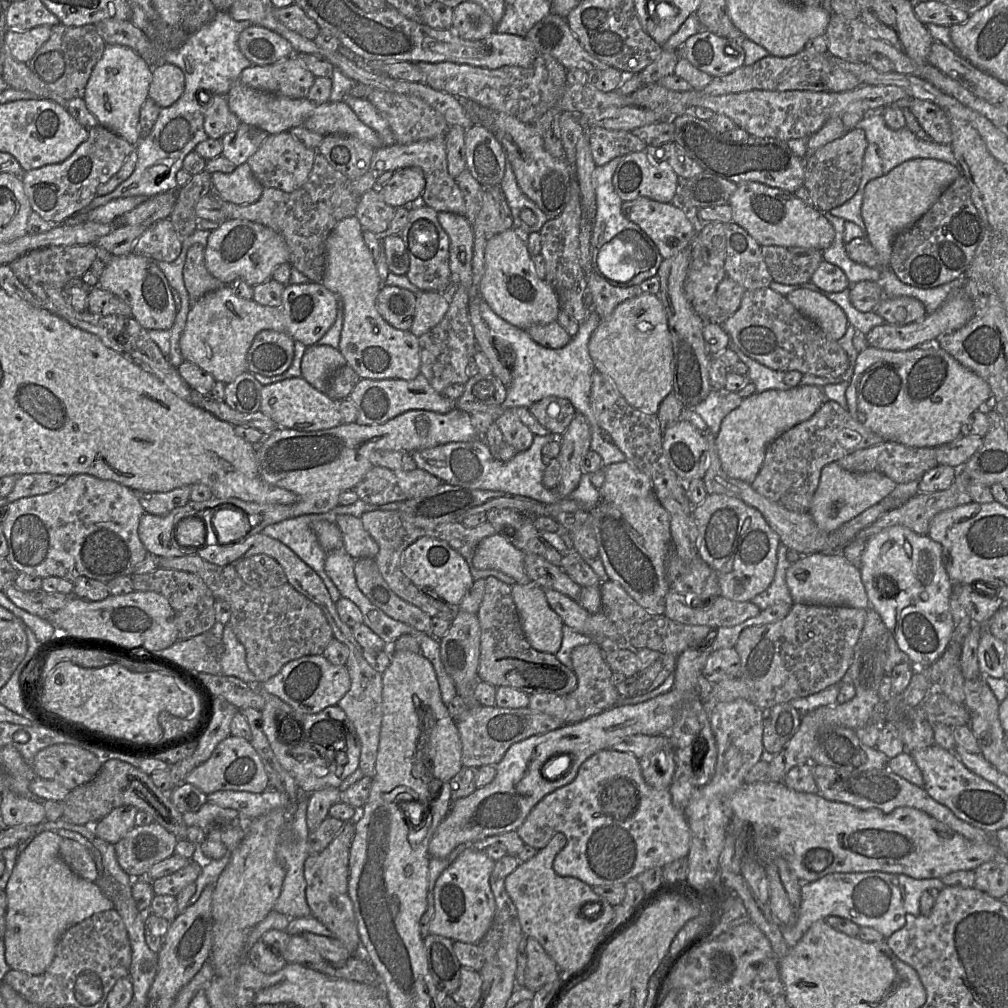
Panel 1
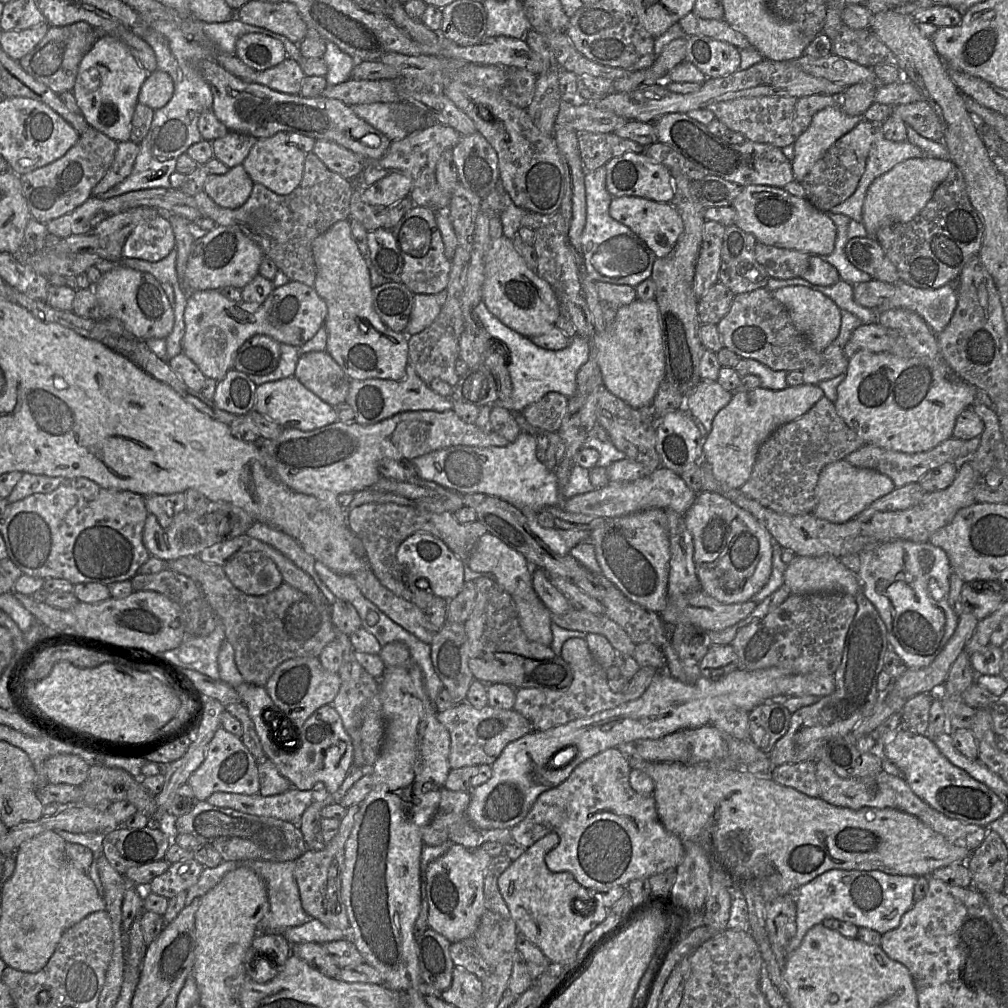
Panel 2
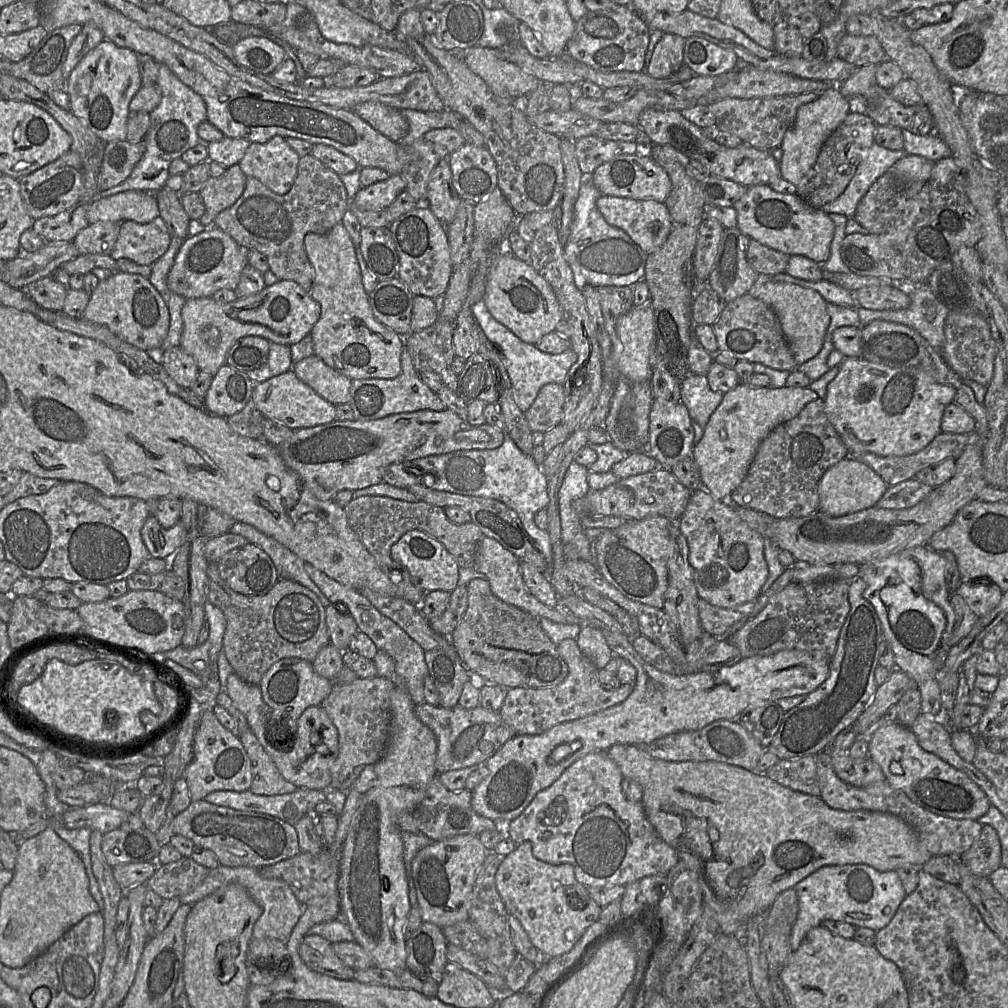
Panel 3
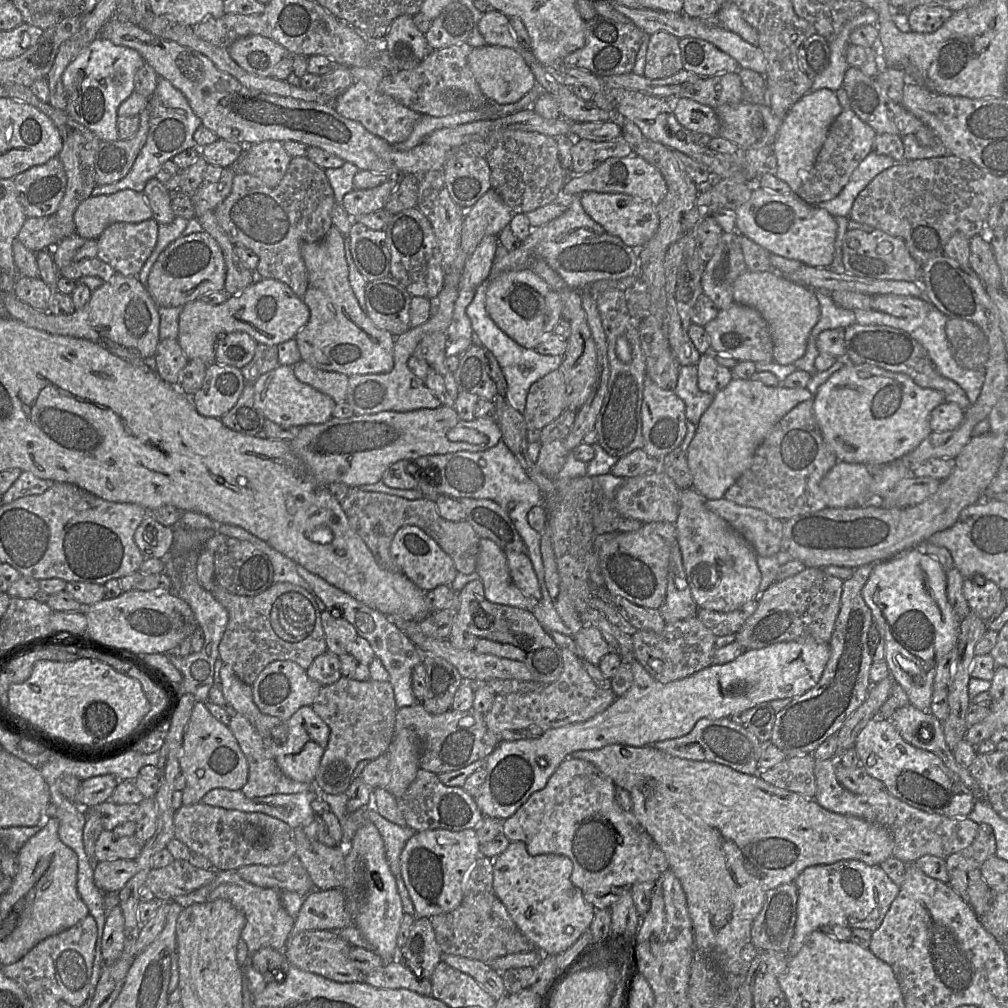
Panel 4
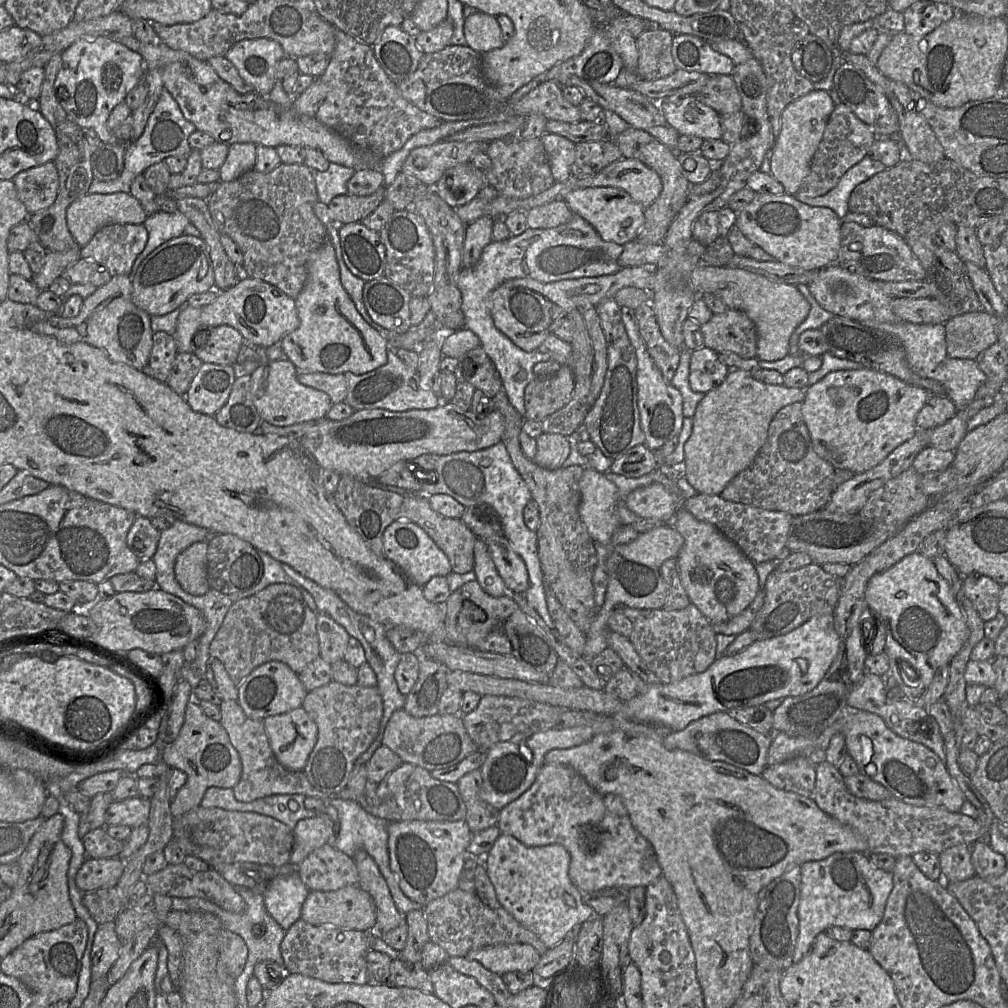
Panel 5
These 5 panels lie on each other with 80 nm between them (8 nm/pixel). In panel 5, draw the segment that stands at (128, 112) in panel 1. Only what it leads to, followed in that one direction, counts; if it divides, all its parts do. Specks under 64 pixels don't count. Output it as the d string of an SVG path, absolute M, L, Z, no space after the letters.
M107 37L78 40L61 52L62 66L54 82L55 94L67 118L93 130L103 143L115 143L107 126L112 109L124 101L127 93L143 76L143 57L119 41Z

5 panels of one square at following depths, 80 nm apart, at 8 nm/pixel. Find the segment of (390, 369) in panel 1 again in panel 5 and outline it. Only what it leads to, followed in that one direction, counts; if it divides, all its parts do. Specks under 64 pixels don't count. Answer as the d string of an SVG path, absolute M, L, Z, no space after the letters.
M329 241L310 254L306 282L295 304L300 325L280 343L299 372L361 375L386 364L389 341L364 320L343 288L335 249Z

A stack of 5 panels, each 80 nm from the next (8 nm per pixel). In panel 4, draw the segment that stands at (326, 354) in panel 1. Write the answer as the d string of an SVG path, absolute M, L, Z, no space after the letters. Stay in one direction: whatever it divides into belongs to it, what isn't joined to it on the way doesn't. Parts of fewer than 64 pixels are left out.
M300 360L293 366L296 378L316 390L328 395L336 403L345 402L348 376L334 371L324 371Z

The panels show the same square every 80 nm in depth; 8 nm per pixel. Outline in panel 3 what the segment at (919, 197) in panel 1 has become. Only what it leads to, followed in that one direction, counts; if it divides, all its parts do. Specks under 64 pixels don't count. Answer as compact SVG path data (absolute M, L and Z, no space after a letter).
M906 155L890 169L902 187L923 185L931 175L934 161L917 155Z

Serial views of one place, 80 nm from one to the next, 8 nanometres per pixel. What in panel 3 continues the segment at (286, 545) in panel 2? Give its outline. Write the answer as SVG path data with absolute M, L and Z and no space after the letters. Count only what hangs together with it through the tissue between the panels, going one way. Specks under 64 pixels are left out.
M235 522L229 532L243 536L249 543L255 544L264 550L273 561L280 579L289 579L306 587L317 595L324 607L331 604L306 573L304 569L305 562L290 549L246 523Z

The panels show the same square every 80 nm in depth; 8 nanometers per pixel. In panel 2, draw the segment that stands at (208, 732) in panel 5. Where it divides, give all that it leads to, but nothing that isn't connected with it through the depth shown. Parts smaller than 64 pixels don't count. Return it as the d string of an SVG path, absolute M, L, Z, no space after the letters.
M220 726L208 747L202 764L187 780L199 801L206 801L215 792L252 795L259 793L260 783L257 760L238 737Z

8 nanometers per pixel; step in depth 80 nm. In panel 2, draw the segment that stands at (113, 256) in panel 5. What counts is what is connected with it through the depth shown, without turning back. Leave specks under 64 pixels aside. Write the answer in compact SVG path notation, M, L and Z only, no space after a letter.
M166 215L139 224L125 239L122 258L158 262L175 246L175 236Z

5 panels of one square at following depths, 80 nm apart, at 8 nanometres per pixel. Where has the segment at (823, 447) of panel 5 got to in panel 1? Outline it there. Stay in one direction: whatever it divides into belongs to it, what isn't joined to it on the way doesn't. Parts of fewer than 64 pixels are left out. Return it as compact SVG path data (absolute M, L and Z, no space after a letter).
M933 344L929 348L890 351L867 347L858 353L846 390L847 410L855 420L884 438L915 448L933 448L961 437L964 421L990 398L989 384L953 356Z

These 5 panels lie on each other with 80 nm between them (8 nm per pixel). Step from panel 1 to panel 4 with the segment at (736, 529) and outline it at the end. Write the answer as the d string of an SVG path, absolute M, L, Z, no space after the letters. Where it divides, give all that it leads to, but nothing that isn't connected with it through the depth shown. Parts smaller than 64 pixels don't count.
M693 488L680 489L679 515L674 523L677 542L687 582L699 609L728 613L757 598L762 575L752 546L723 518L707 509L705 501Z

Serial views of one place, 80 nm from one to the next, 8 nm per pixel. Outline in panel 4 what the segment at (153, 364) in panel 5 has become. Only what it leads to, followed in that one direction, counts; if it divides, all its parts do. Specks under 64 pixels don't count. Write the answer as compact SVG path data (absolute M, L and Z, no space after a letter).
M176 339L160 340L154 359L155 372L173 385L177 385L179 374L189 361Z

